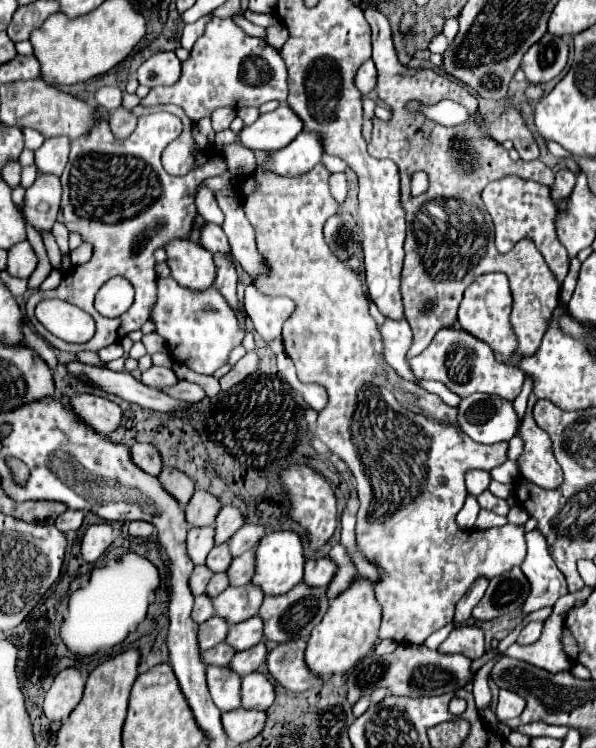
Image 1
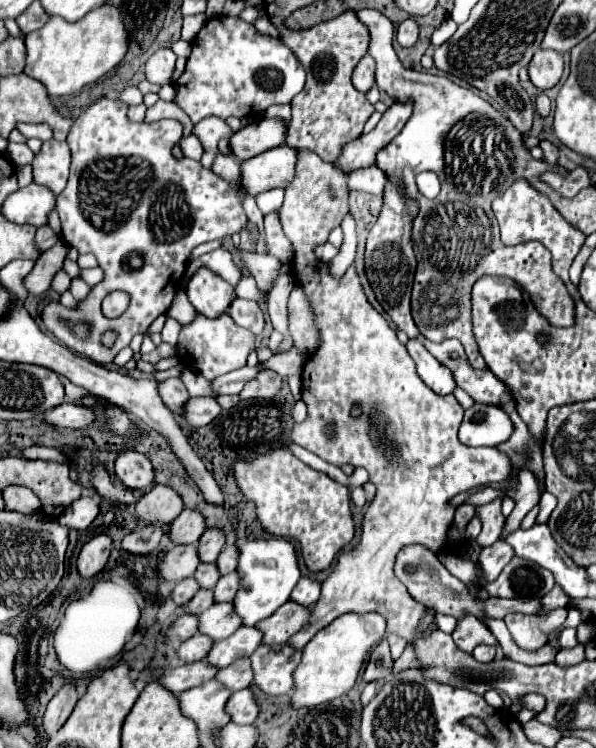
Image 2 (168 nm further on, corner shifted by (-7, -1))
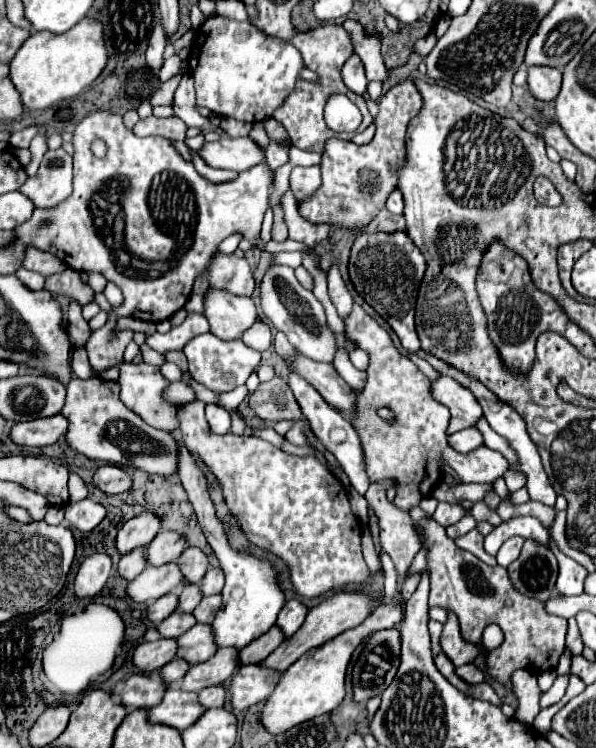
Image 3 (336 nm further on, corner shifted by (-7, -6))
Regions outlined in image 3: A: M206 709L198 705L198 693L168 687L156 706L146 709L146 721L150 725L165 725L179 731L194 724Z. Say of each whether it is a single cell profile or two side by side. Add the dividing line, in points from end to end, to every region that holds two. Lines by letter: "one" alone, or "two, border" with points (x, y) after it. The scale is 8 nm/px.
A: one

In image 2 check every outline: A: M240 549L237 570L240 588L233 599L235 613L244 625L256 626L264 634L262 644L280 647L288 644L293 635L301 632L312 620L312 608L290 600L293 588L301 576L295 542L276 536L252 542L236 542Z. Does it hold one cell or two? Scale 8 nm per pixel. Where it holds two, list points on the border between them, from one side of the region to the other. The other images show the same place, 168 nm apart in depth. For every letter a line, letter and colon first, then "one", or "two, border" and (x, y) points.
A: two, border (289, 600), (272, 614), (255, 625)

